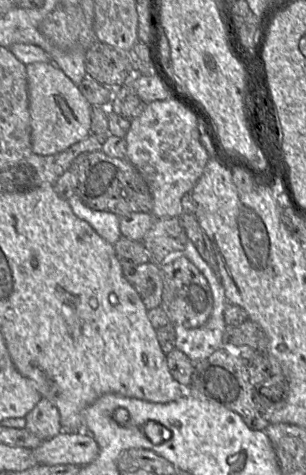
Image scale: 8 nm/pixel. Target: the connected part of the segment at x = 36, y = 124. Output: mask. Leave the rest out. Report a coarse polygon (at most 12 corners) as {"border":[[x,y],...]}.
{"border":[[53,62],[26,65],[32,152],[89,136],[91,104]]}

